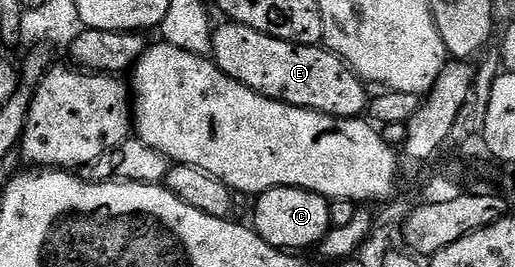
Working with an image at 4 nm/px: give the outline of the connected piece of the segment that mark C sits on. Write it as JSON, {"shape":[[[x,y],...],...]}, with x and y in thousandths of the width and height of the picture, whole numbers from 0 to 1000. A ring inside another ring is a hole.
{"shape":[[[528,704],[522,715],[499,734],[497,775],[493,783],[493,831],[489,850],[497,873],[524,921],[550,940],[586,940],[590,925],[606,929],[621,914],[645,854],[641,753],[621,734],[617,723],[600,719],[586,704]]]}

